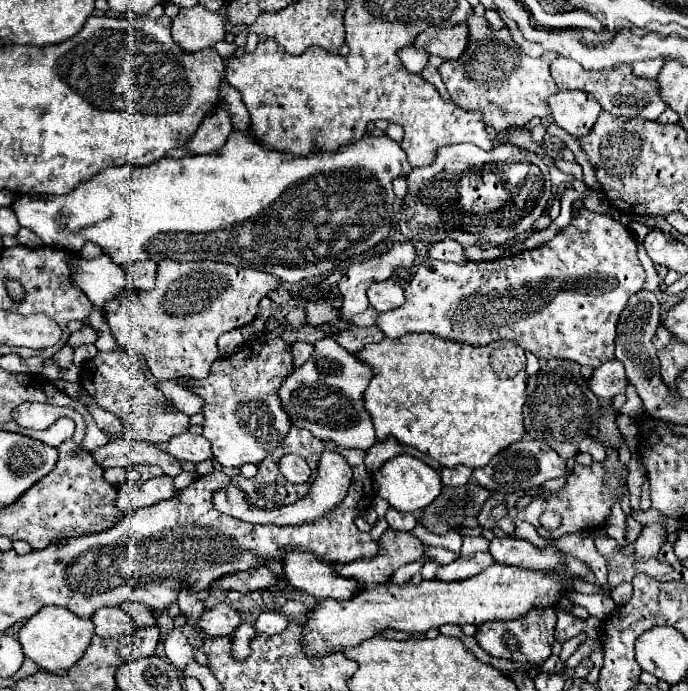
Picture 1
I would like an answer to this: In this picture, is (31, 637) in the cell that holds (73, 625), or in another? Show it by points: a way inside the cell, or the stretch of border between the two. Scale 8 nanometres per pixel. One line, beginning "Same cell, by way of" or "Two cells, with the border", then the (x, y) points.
Same cell, by way of (52, 630)

